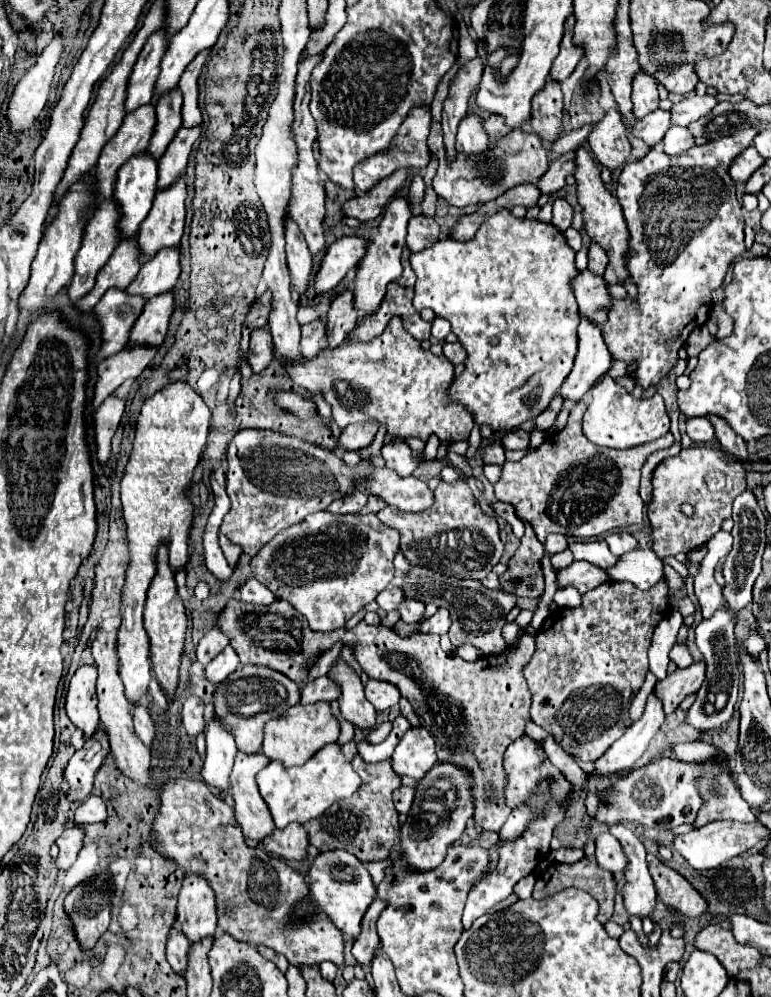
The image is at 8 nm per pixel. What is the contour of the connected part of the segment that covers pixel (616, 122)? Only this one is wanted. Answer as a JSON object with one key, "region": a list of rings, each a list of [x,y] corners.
{"region":[[[607,110],[605,118],[595,124],[593,132],[589,134],[587,142],[591,146],[591,152],[595,154],[597,162],[611,172],[627,162],[631,144],[627,136],[627,128],[621,120],[619,110]]]}

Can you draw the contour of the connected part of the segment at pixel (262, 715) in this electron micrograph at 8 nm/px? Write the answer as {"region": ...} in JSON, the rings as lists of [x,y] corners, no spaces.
{"region":[[[257,664],[239,666],[231,676],[215,686],[213,694],[215,716],[221,724],[225,724],[225,728],[229,728],[237,742],[237,748],[245,754],[257,754],[261,750],[265,722],[281,716],[295,704],[299,704],[299,686],[285,674]]]}

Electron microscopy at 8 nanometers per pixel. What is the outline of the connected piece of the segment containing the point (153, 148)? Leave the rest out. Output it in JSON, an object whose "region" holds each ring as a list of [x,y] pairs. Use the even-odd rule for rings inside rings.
{"region":[[[179,88],[171,90],[169,94],[161,96],[157,108],[157,124],[153,128],[153,140],[149,142],[149,152],[153,152],[155,160],[159,160],[181,128],[181,92]]]}

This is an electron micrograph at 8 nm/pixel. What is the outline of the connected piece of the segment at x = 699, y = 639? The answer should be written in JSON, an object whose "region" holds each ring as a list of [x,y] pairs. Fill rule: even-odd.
{"region":[[[723,608],[721,612],[715,612],[709,620],[701,620],[695,628],[695,644],[699,652],[703,654],[703,660],[707,664],[705,672],[705,682],[697,692],[695,704],[689,708],[687,722],[697,728],[697,730],[707,730],[707,728],[717,728],[723,722],[727,722],[735,710],[737,704],[737,692],[739,692],[739,656],[735,648],[735,618],[729,616]]]}

